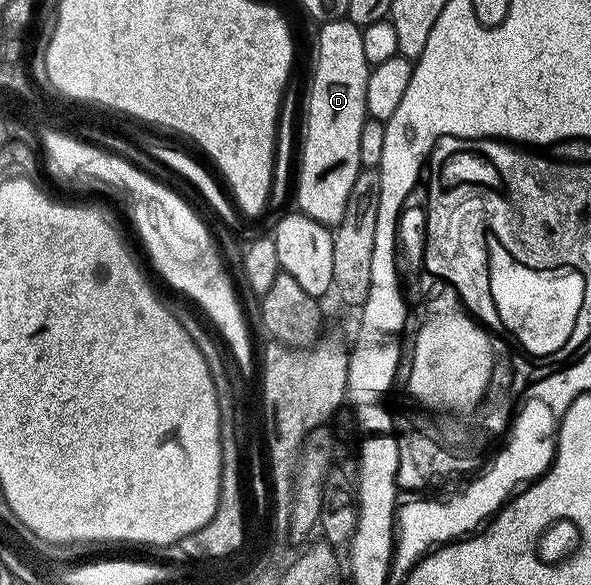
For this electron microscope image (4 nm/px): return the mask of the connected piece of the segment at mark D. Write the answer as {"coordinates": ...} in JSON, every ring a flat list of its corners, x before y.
{"coordinates":[[348,18,330,20,320,25,321,33,317,36,317,65,313,68,313,81,309,84,309,105,305,108,305,145,301,148,301,169,297,172,297,204,296,207,305,215,315,218,315,222,326,226,335,226,343,218,343,210,347,210,347,194,351,194,351,186,355,186,355,178,360,174,359,134,363,131,363,122,367,118,367,78,371,65,363,58,363,34,358,25,352,24]]}

